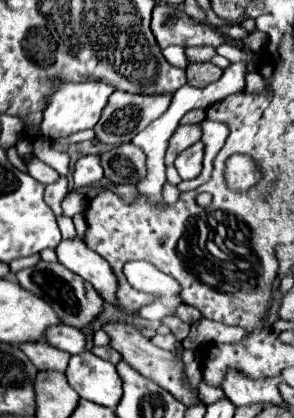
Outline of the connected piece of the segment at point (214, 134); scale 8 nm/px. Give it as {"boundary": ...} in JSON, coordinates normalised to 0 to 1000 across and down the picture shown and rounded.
{"boundary":[[[694,287],[673,301],[687,306],[687,340],[694,340],[694,407],[687,407],[687,416],[673,426],[619,435],[605,445],[612,459],[667,455],[673,445],[687,445],[694,435],[714,431],[714,421],[721,421],[721,388],[735,378],[735,354],[762,349],[762,306],[769,306],[769,297]]]}

